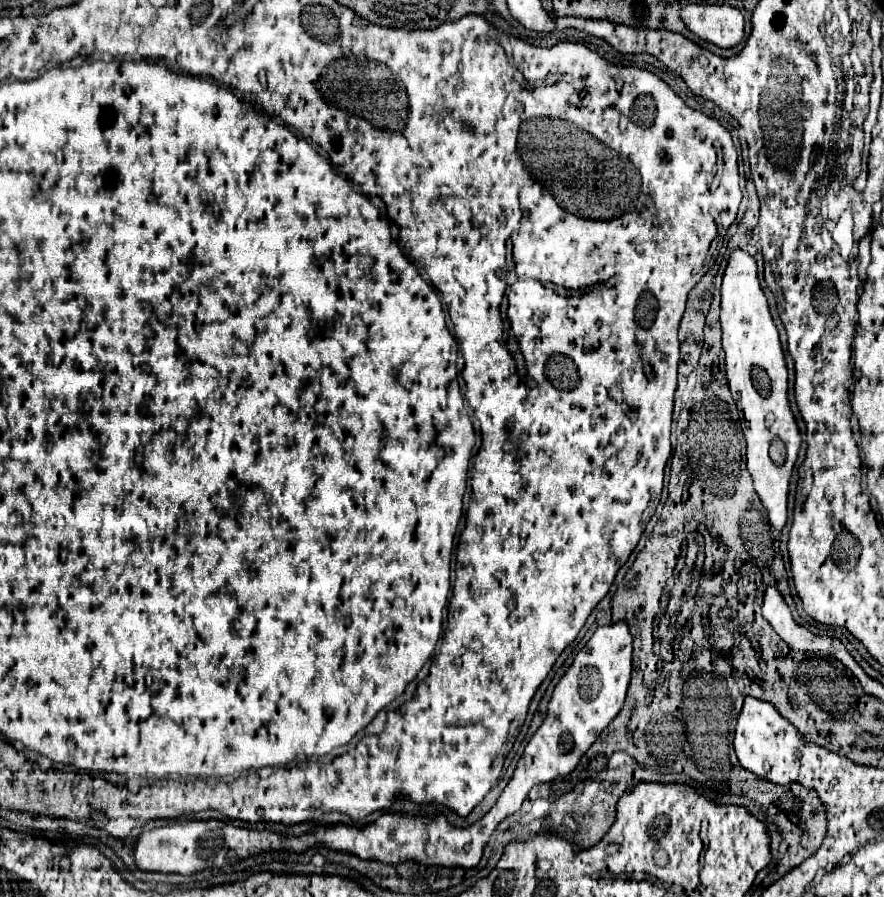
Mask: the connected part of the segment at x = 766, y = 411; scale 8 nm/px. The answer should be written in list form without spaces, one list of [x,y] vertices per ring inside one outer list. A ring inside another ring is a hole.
[[[735,250],[729,258],[727,270],[723,274],[723,290],[721,290],[721,328],[723,328],[723,350],[727,356],[727,378],[731,394],[743,414],[743,434],[747,440],[747,470],[753,478],[753,486],[761,504],[769,512],[769,522],[775,530],[783,530],[787,524],[787,496],[789,496],[789,480],[793,474],[793,466],[797,462],[797,454],[801,448],[801,434],[795,422],[795,416],[787,398],[787,366],[783,348],[779,342],[779,332],[773,324],[767,298],[759,286],[757,264],[753,256],[743,250]],[[761,368],[771,378],[771,396],[763,398],[751,382],[751,370]],[[781,438],[787,446],[787,462],[783,466],[775,466],[769,458],[769,444]]]

